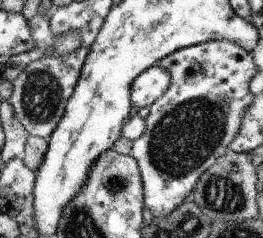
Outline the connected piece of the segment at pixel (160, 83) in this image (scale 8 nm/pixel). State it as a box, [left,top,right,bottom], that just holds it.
[130,65,173,108]

